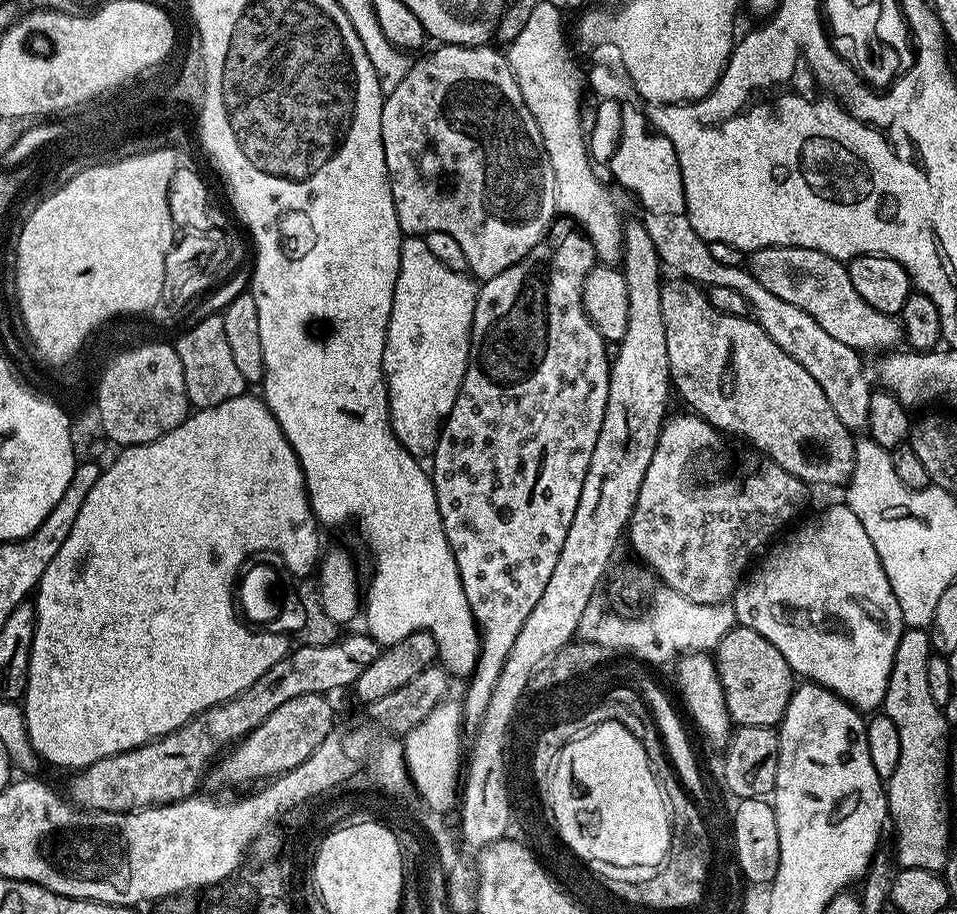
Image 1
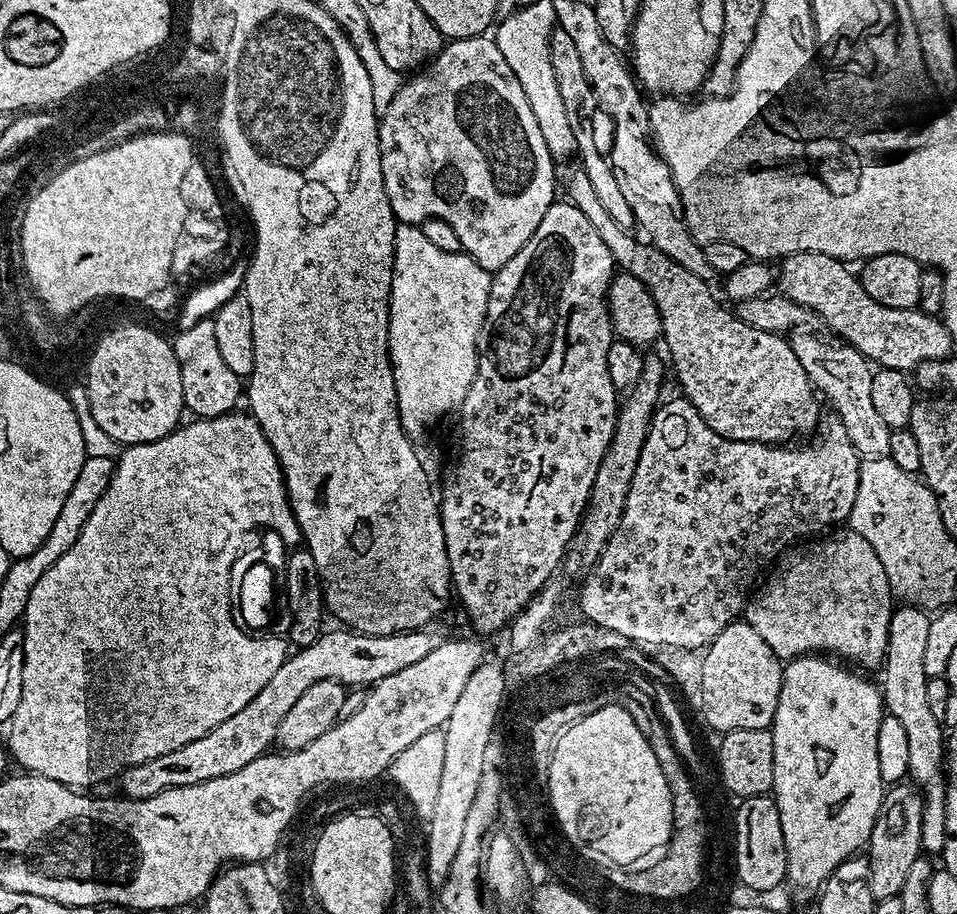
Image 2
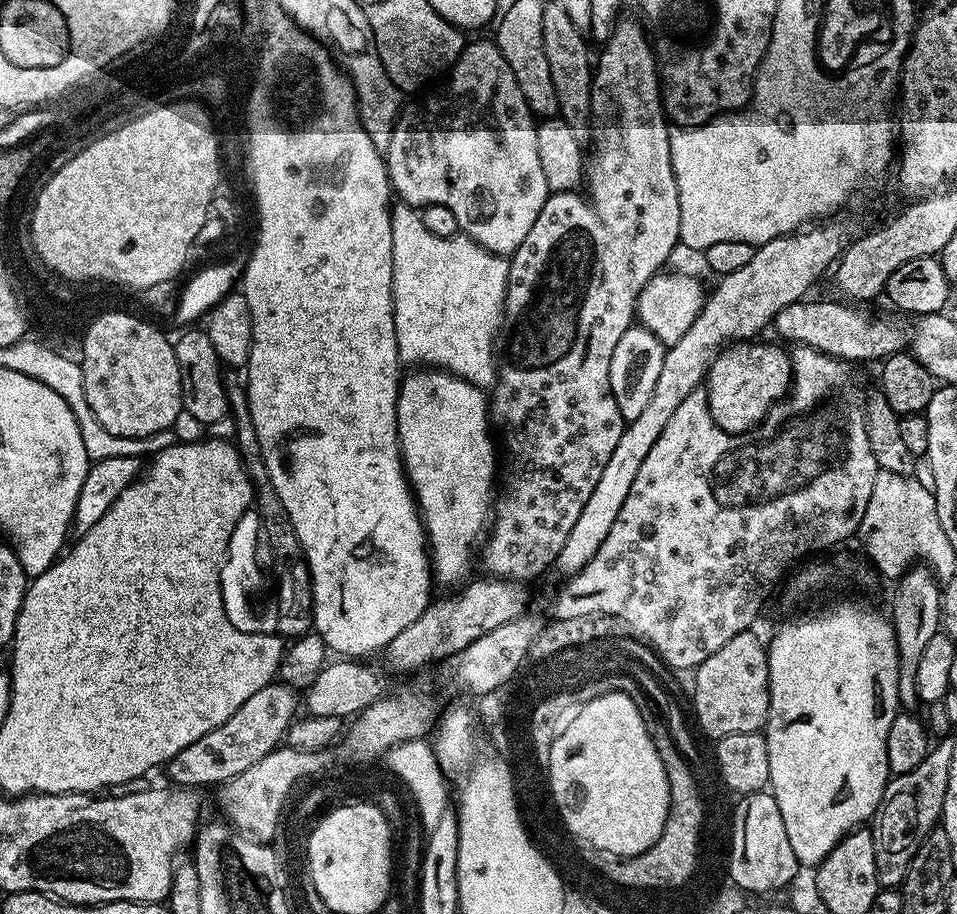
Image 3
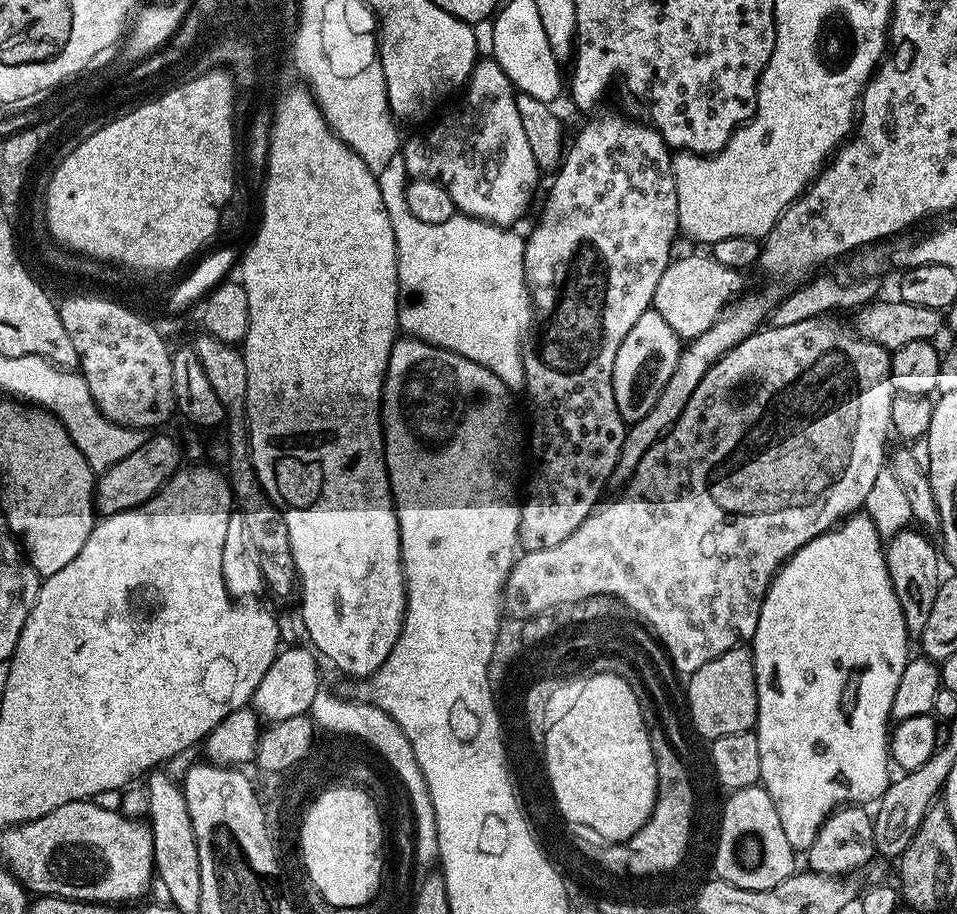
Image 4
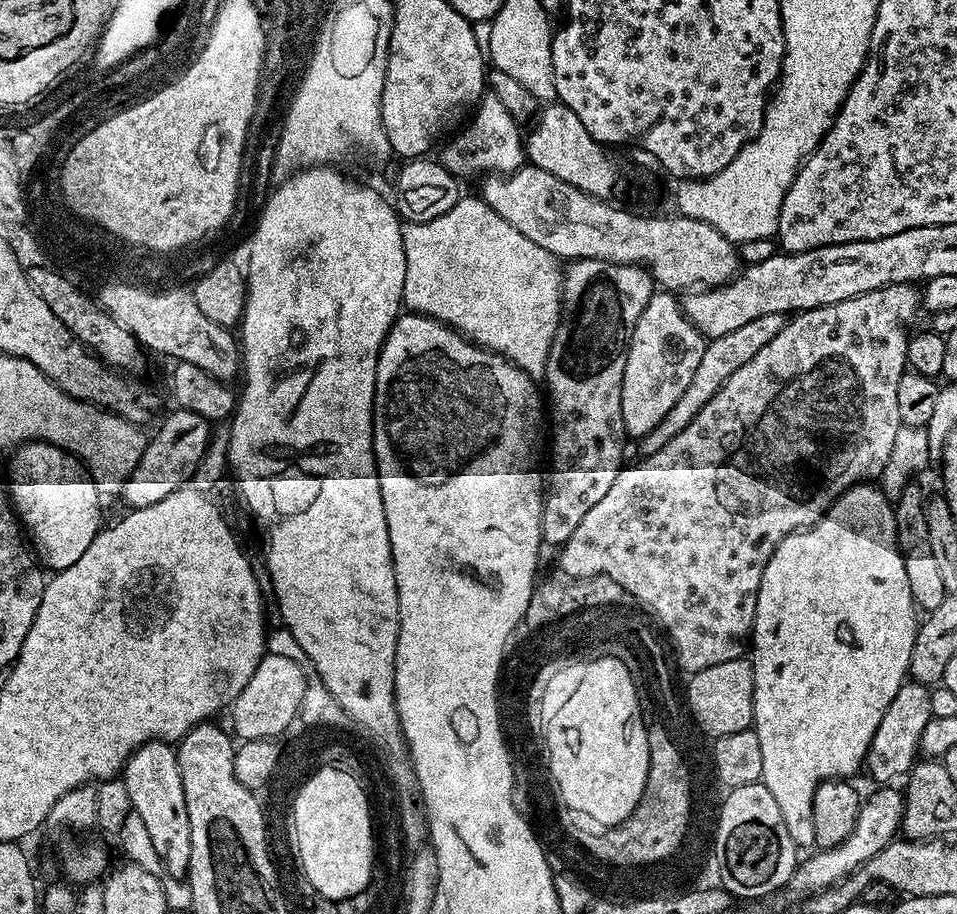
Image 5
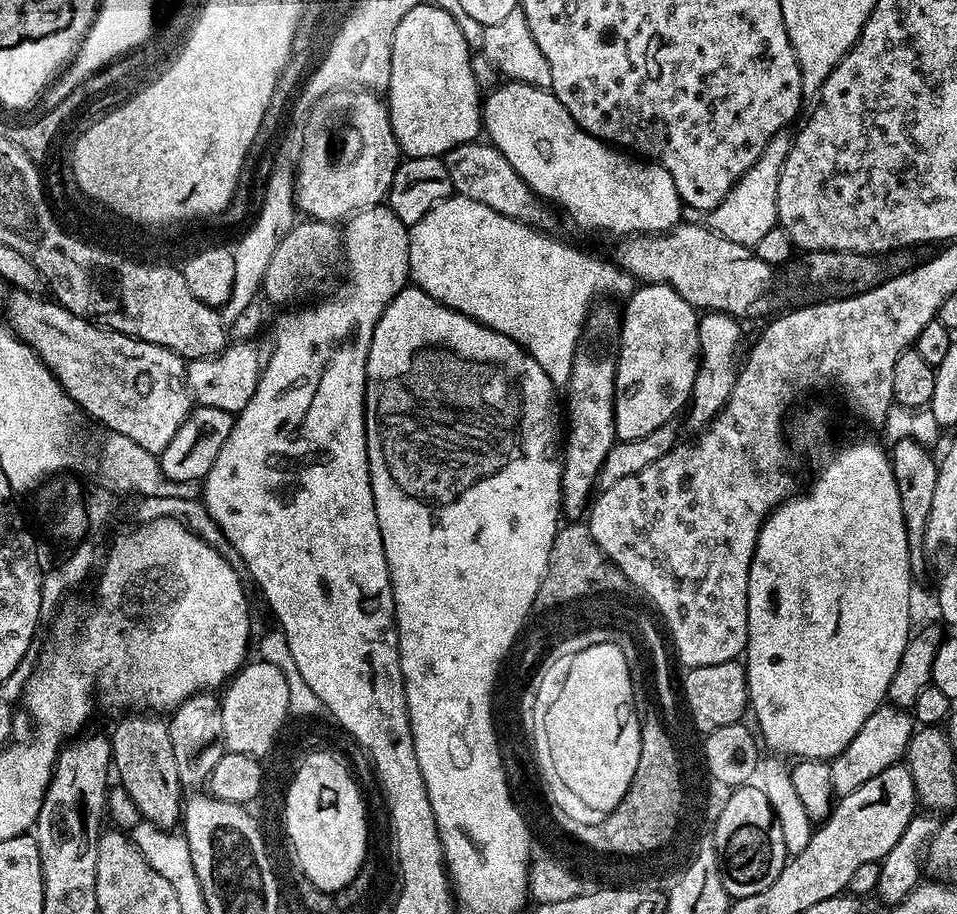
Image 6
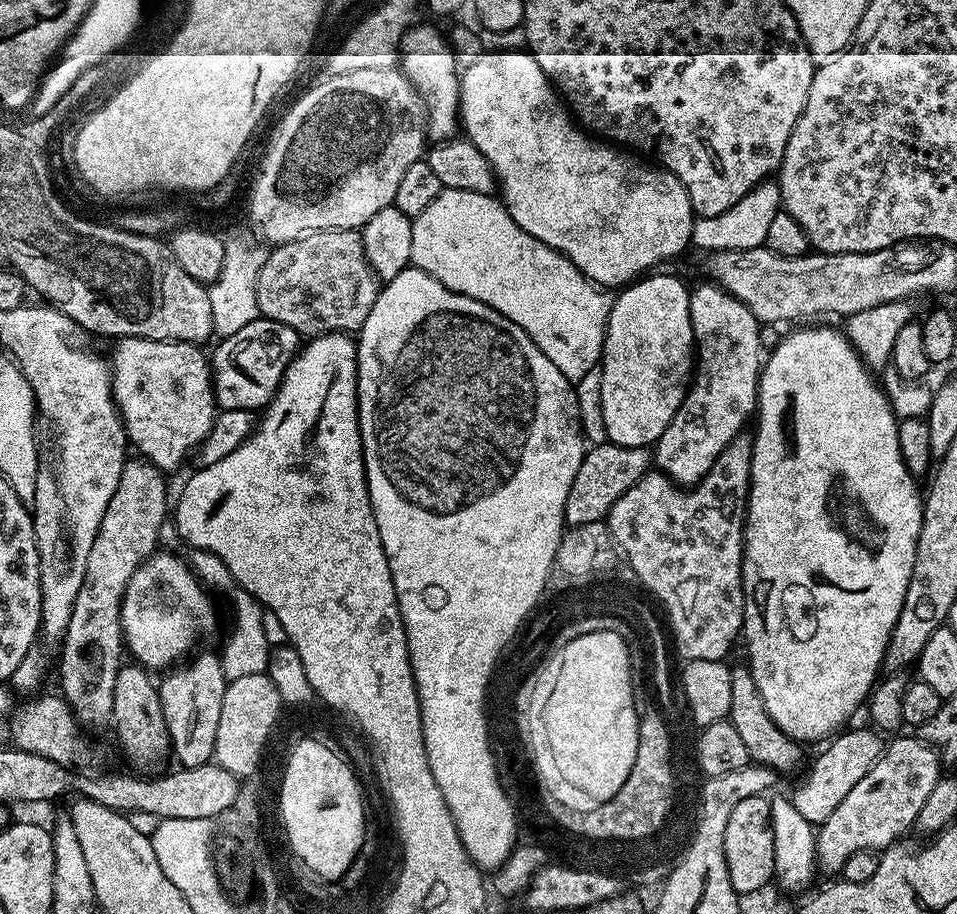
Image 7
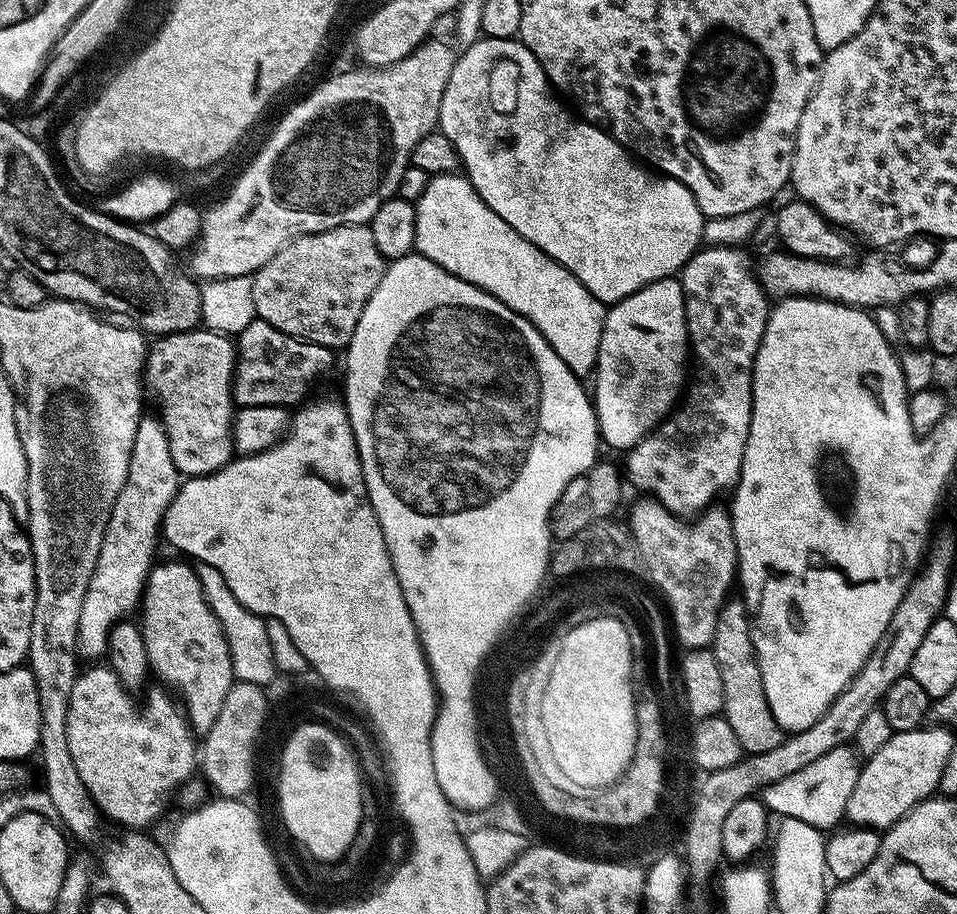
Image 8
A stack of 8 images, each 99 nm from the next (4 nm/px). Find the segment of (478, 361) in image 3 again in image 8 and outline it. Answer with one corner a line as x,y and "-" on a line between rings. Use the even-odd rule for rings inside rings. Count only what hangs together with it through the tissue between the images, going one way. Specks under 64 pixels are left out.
459,171
429,176
428,185
425,186
420,197
414,202
416,205
416,243
415,251
425,256
430,262
442,266
450,274
478,286
486,294
498,298
510,310
514,310
522,318
530,321
534,327
546,338
546,342
570,366
574,375
587,378
593,375
598,358
598,346
602,342
602,330
604,329
604,317
606,306
566,266
554,262
538,246
526,242
514,226
502,222
486,202
474,190
474,186
468,181
467,176

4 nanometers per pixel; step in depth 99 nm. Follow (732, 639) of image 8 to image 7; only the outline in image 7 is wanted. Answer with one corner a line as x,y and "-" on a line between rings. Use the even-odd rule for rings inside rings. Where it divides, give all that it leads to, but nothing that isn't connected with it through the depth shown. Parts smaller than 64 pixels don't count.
747,666
732,668
732,683
730,702
730,714
734,730
738,730
738,735
742,737
742,742
746,745
748,759
754,764
765,764
768,768
773,768
777,773
792,772
804,760
804,752
801,741
791,740
788,735
770,718
766,706
762,702
762,694
758,694
758,682
754,682
752,669

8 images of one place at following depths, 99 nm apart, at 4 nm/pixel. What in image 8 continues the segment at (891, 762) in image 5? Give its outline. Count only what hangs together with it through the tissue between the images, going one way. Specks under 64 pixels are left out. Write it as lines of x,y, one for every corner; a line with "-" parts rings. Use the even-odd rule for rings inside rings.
846,744
838,746
838,750
822,754
822,758
810,762
810,766
766,786
762,790
764,807
769,813
776,815
777,812
780,818
798,818
798,822
806,822
821,830
835,829
845,819
846,802
850,802
850,794
854,790
854,782
858,782
861,767
862,760
855,747

